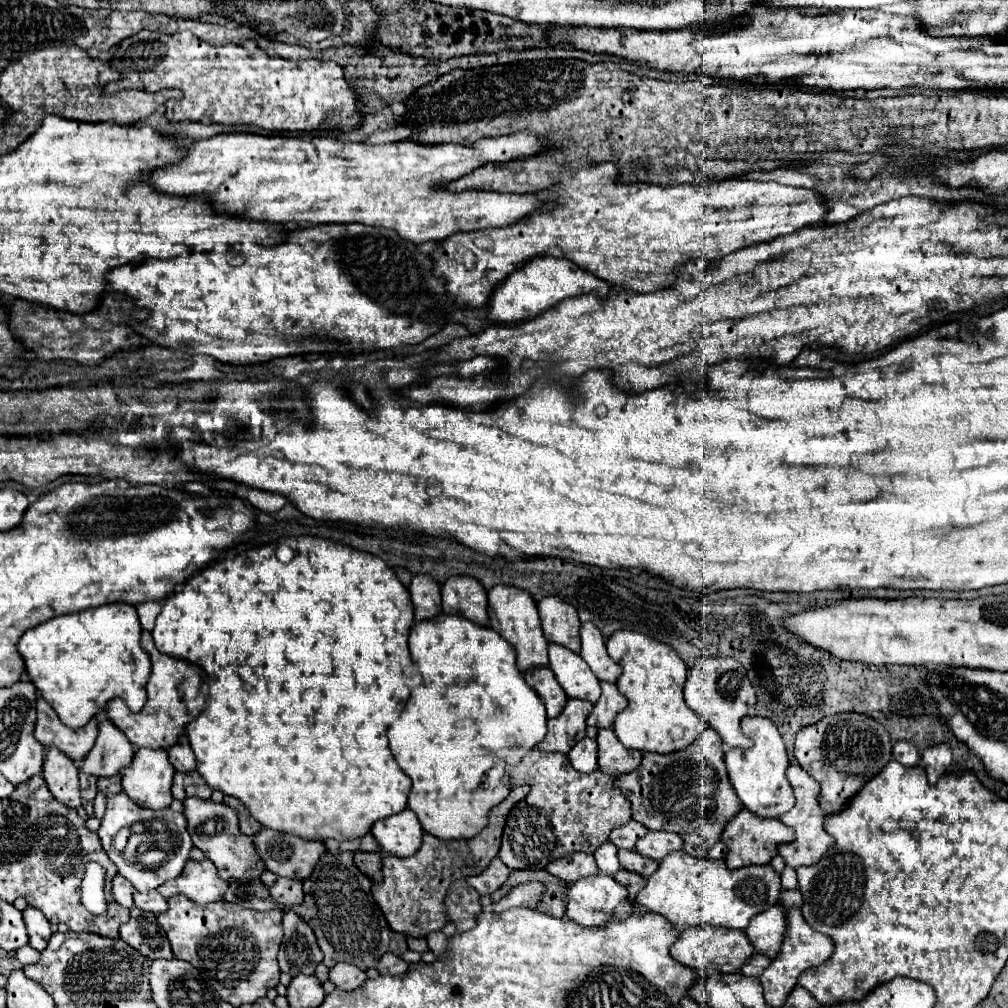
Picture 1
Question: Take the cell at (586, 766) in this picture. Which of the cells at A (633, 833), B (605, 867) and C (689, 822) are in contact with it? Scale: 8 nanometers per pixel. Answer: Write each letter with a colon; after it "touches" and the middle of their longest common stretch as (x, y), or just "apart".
A: apart
B: apart
C: apart

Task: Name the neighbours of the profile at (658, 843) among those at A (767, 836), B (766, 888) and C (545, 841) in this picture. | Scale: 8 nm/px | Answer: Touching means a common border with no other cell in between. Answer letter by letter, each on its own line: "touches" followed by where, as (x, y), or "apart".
A: apart
B: touches (670, 853)
C: apart

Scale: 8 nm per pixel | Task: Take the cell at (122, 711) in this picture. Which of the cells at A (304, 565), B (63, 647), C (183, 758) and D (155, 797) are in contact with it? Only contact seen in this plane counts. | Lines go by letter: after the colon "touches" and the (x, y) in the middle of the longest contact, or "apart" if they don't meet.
A: touches (193, 665)
B: touches (145, 686)
C: touches (173, 744)
D: touches (151, 747)

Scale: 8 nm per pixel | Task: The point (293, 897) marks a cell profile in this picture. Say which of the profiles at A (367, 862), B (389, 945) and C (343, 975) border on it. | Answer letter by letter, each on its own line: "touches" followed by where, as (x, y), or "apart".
A: apart
B: touches (303, 897)
C: apart

